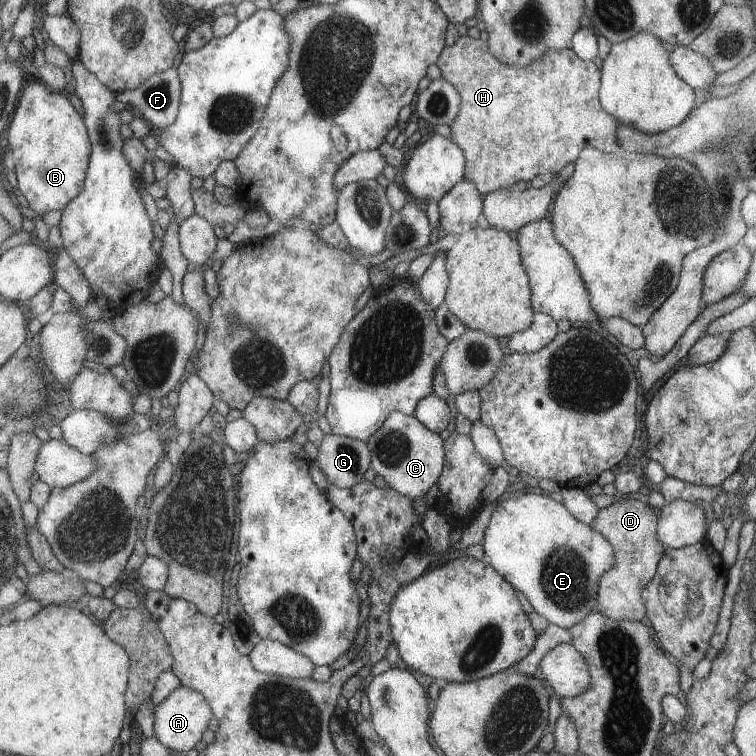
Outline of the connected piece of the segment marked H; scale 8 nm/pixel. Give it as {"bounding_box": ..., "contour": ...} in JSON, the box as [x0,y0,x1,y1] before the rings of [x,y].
{"bounding_box":[435,35,620,194],"contour":[[[463,35],[458,37],[453,44],[445,46],[435,63],[440,70],[440,78],[452,84],[460,96],[460,108],[457,110],[458,114],[453,120],[453,123],[448,125],[451,133],[450,139],[453,141],[453,144],[457,144],[457,146],[460,146],[464,151],[465,172],[463,180],[473,182],[473,186],[475,186],[477,192],[481,194],[489,194],[489,192],[499,190],[499,188],[514,188],[515,183],[519,182],[519,180],[527,184],[534,176],[555,175],[567,164],[574,163],[577,156],[585,147],[597,148],[597,150],[602,153],[618,154],[619,152],[620,145],[617,144],[616,138],[617,126],[620,125],[619,120],[617,120],[615,116],[611,116],[611,114],[605,112],[604,107],[599,106],[599,102],[597,102],[597,88],[600,88],[599,70],[597,70],[597,68],[593,70],[593,62],[583,62],[571,49],[556,50],[553,48],[552,50],[547,50],[545,54],[539,56],[537,60],[533,60],[533,62],[523,66],[523,68],[515,68],[515,66],[509,66],[509,64],[501,64],[501,62],[492,55],[491,50],[487,48],[485,41]]]}

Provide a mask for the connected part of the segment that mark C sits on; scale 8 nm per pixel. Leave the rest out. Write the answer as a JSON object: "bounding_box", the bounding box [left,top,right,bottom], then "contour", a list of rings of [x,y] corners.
{"bounding_box":[366,412,444,500],"contour":[[[391,412],[388,419],[366,440],[370,468],[381,476],[386,486],[401,496],[415,500],[424,496],[444,470],[443,442],[413,415]]]}

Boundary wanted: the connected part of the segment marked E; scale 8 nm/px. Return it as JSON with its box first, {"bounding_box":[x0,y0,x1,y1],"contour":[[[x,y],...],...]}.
{"bounding_box":[483,490,615,630],"contour":[[[518,490],[504,495],[493,508],[483,534],[484,560],[488,562],[517,592],[527,599],[533,612],[549,624],[569,630],[597,606],[597,587],[601,576],[613,568],[615,556],[609,540],[587,524],[577,520],[563,504],[541,491]]]}

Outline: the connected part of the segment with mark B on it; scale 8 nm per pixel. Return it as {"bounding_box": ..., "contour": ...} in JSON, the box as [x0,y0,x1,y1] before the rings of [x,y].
{"bounding_box":[6,79,90,216],"contour":[[[38,79],[27,81],[7,124],[6,141],[11,146],[16,188],[37,215],[43,216],[51,210],[62,211],[84,190],[83,178],[87,178],[85,168],[90,159],[85,125],[67,98]]]}

